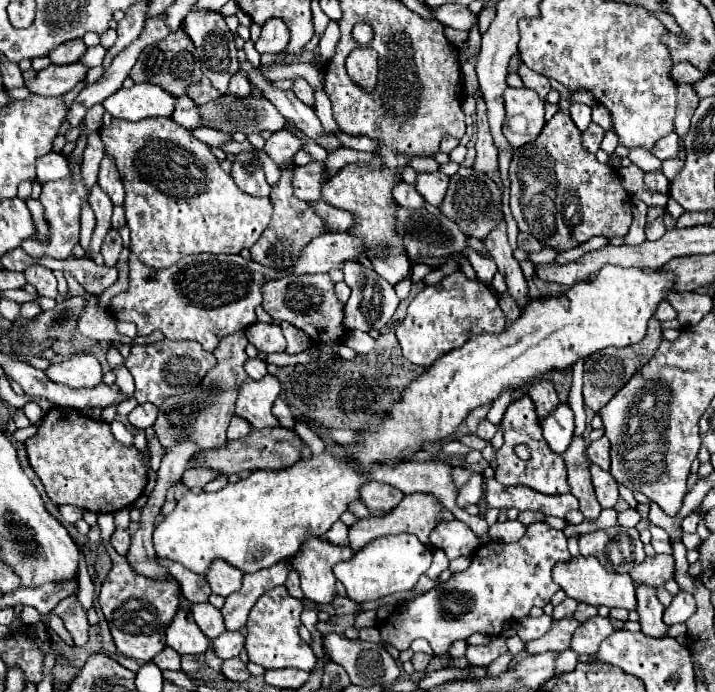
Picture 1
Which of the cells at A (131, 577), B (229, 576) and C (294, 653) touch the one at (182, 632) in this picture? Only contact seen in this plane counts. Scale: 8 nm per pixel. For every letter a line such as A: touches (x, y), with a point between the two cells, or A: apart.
A: touches (169, 625)
B: apart
C: apart

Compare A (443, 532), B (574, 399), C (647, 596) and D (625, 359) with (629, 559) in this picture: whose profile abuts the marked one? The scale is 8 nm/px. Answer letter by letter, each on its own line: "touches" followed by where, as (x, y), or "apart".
A: apart
B: apart
C: apart
D: apart

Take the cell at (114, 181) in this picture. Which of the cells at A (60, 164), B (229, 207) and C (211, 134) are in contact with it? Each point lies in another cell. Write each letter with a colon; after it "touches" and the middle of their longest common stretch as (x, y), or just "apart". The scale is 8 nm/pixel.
A: apart
B: touches (119, 176)
C: apart

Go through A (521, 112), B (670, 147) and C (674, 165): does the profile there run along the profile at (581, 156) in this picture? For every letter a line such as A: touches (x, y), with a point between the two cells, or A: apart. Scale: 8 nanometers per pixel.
A: touches (535, 138)
B: apart
C: apart

